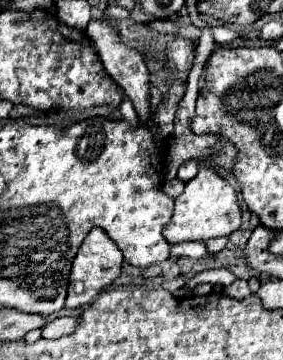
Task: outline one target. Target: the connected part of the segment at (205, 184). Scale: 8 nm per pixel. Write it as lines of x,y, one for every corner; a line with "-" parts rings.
201,167
199,173
185,185
183,195
175,199
175,211
165,225
165,239
173,243
183,241
207,241
211,237
227,237
241,227
241,209
235,189
213,169

